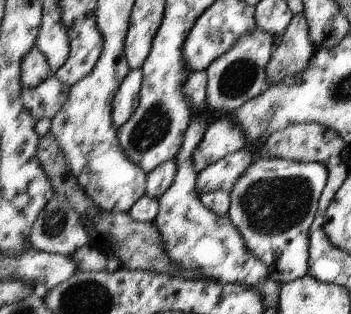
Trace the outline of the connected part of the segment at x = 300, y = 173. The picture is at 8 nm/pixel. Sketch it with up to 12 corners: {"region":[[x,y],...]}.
{"region":[[260,151],[228,216],[283,285],[308,275],[322,163]]}

